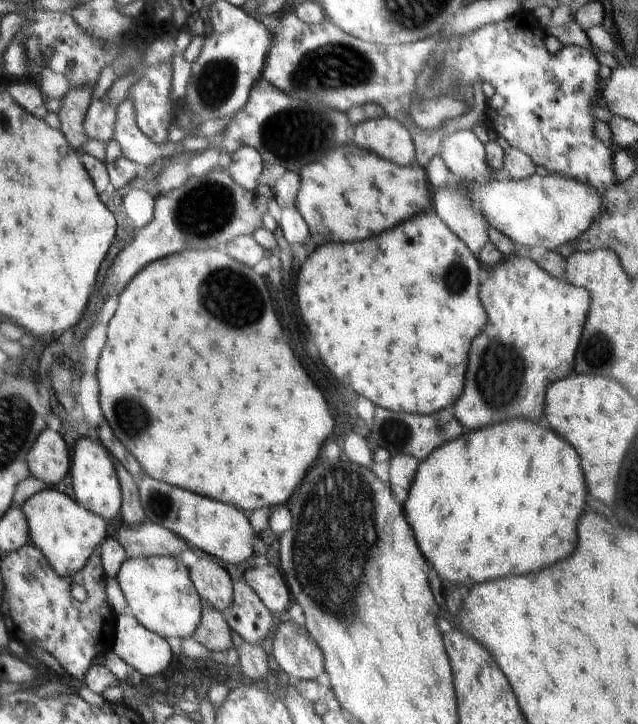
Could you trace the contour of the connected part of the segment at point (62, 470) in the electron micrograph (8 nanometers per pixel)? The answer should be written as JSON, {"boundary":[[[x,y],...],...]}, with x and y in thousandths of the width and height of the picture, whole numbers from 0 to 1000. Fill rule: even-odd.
{"boundary":[[[72,590],[47,620],[45,651],[53,660],[88,671],[111,646],[111,630],[92,595]]]}

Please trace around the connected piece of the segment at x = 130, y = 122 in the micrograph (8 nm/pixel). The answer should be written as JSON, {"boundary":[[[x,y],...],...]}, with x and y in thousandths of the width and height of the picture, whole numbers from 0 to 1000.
{"boundary":[[[201,130],[201,134],[185,146],[177,192],[185,196],[193,215],[229,232],[240,228],[249,229],[252,225],[271,220],[287,220],[296,213],[292,204],[281,198],[241,199],[216,177],[207,130]]]}

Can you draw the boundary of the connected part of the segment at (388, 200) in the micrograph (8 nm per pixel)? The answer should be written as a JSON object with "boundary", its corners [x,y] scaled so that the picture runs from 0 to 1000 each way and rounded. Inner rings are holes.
{"boundary":[[[544,198],[517,207],[505,221],[480,227],[470,233],[470,260],[464,268],[464,285],[473,301],[480,305],[486,319],[486,330],[495,337],[505,334],[555,334],[586,326],[589,320],[602,320],[630,309],[627,304],[639,307],[661,293],[680,287],[680,260],[672,253],[669,232],[654,224],[639,229],[624,229],[611,221],[596,218],[586,210],[567,207],[558,199]]]}

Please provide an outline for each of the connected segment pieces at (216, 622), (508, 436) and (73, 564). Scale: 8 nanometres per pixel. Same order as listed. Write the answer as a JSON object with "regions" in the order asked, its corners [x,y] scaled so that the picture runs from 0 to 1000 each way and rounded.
{"regions":[[[[320,837],[313,862],[301,880],[320,895],[342,901],[365,895],[362,874],[354,855],[348,854],[348,847],[329,837]]],[[[809,577],[737,594],[737,602],[730,597],[712,610],[704,608],[680,620],[654,646],[652,663],[636,691],[636,715],[649,729],[658,760],[683,790],[696,801],[740,809],[787,796],[843,790],[890,771],[906,751],[903,729],[918,699],[918,682],[918,663],[903,622],[865,591]]],[[[88,675],[60,678],[39,691],[33,702],[49,750],[66,762],[91,796],[113,796],[129,787],[144,760],[166,740],[166,721],[158,713],[139,707],[121,691]]]]}

